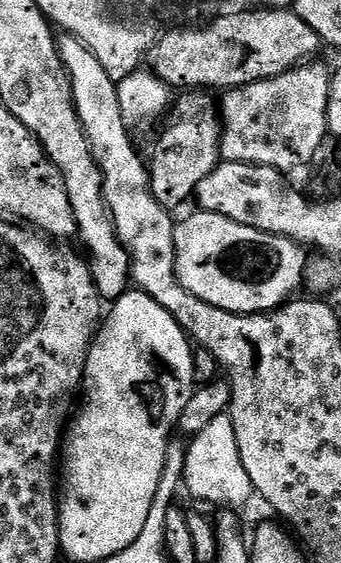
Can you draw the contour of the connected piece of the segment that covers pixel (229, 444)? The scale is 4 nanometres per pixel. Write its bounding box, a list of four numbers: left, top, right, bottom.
[185,413,255,508]

